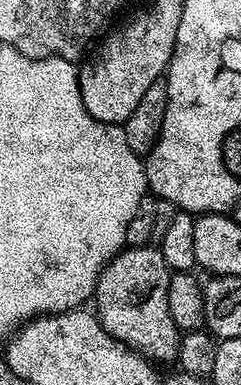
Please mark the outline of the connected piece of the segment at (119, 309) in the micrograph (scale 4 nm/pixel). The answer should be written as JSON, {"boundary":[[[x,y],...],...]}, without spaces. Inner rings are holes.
{"boundary":[[[148,245],[125,247],[108,262],[96,284],[94,309],[100,326],[116,341],[153,363],[175,362],[180,356],[182,332],[175,325],[169,304],[173,274],[159,248]]]}

